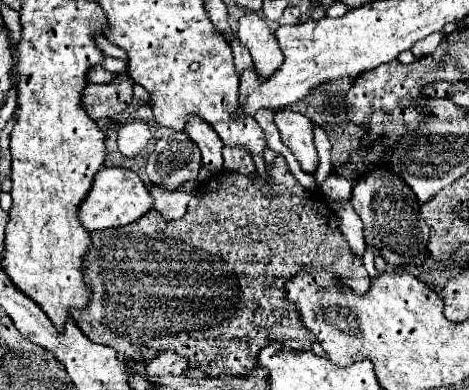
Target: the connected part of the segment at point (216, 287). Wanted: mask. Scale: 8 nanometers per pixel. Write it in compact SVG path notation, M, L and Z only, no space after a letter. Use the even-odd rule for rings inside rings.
M282 155L276 157L276 161L272 165L266 167L270 173L270 181L262 179L260 175L256 177L256 181L248 179L248 175L240 175L240 173L218 173L212 179L200 183L196 195L192 197L186 217L178 219L178 221L164 221L156 209L148 211L148 215L144 215L144 219L130 223L123 227L118 227L116 231L96 231L94 239L92 239L92 247L86 255L88 263L86 263L86 281L92 287L92 297L88 307L84 309L74 309L72 311L72 319L74 323L80 327L80 331L84 335L88 335L92 341L102 343L106 347L112 347L114 351L124 351L124 355L128 359L140 359L144 363L148 363L150 359L154 359L160 351L174 351L180 353L180 349L246 349L246 351L256 351L256 355L268 345L268 343L282 343L286 349L294 349L294 351L308 351L312 349L312 345L316 343L316 339L312 339L312 333L304 327L304 323L298 321L298 311L294 303L288 303L288 299L284 299L284 285L288 279L292 279L296 273L300 273L302 269L308 267L320 267L326 271L332 271L338 279L342 279L348 287L352 287L352 291L356 293L366 293L370 287L370 279L368 273L362 265L362 259L356 257L350 249L346 239L342 237L340 229L338 229L338 219L336 215L324 205L324 203L314 203L314 207L308 207L308 195L304 191L304 187L294 179L294 175L288 169L288 163Z

